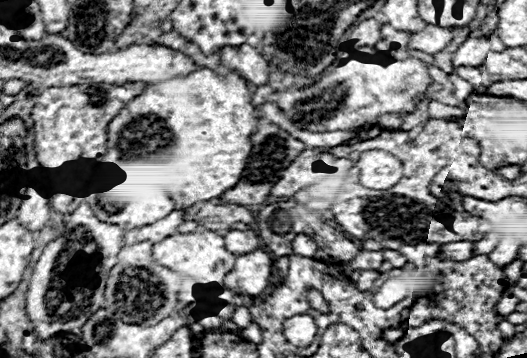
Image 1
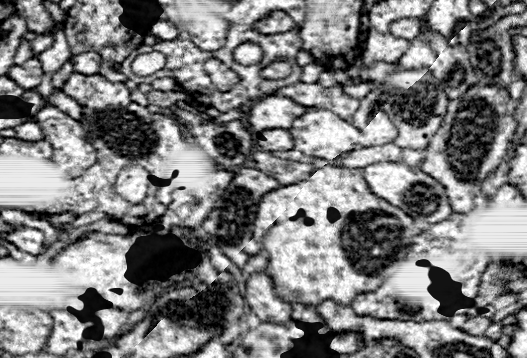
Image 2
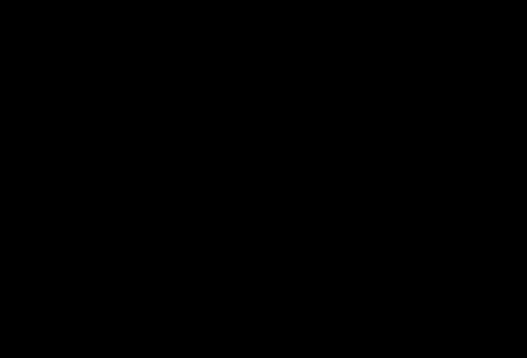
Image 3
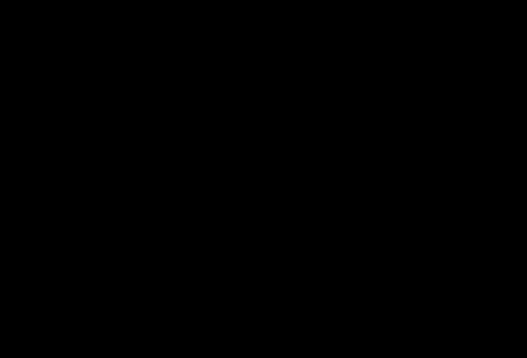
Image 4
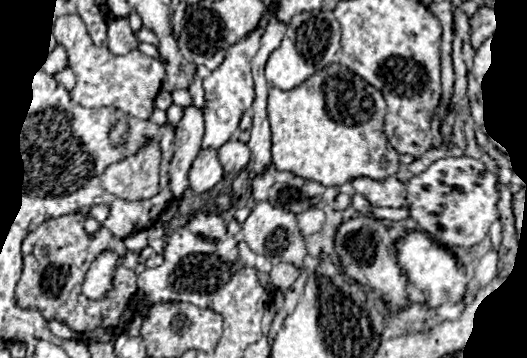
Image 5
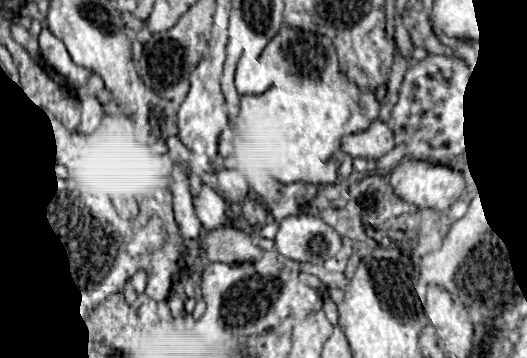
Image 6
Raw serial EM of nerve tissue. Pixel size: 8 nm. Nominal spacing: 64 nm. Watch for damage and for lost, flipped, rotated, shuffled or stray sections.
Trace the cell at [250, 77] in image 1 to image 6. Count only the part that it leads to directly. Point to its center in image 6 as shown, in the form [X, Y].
[378, 139]

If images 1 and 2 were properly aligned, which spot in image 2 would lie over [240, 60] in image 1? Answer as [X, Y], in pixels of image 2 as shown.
[266, 307]

